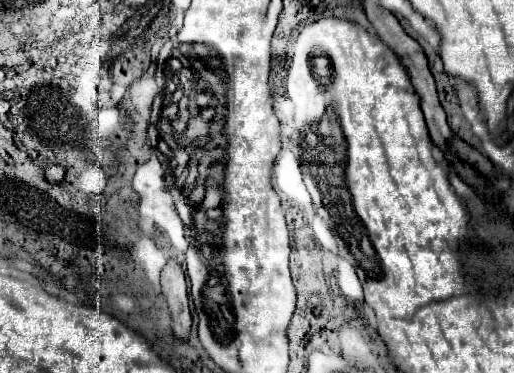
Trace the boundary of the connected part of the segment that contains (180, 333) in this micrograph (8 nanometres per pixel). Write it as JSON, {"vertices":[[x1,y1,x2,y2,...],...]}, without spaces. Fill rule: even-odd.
{"vertices":[[169,260,161,270,161,288,173,316,173,334,179,340,187,340,187,334,191,330,187,282,185,282,183,268,177,262]]}

